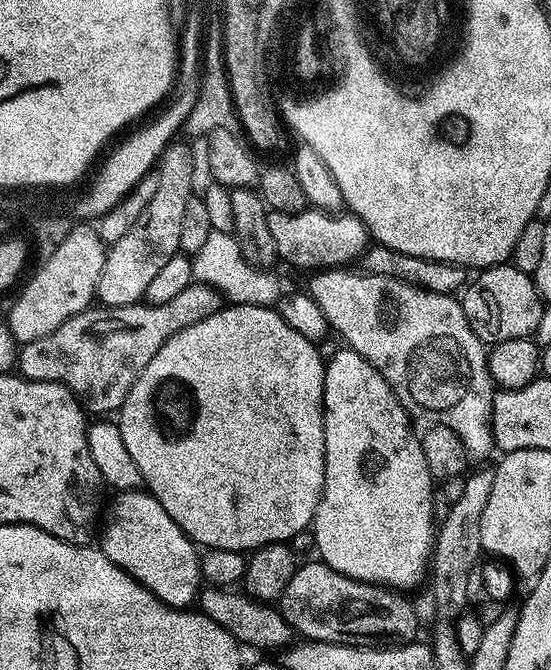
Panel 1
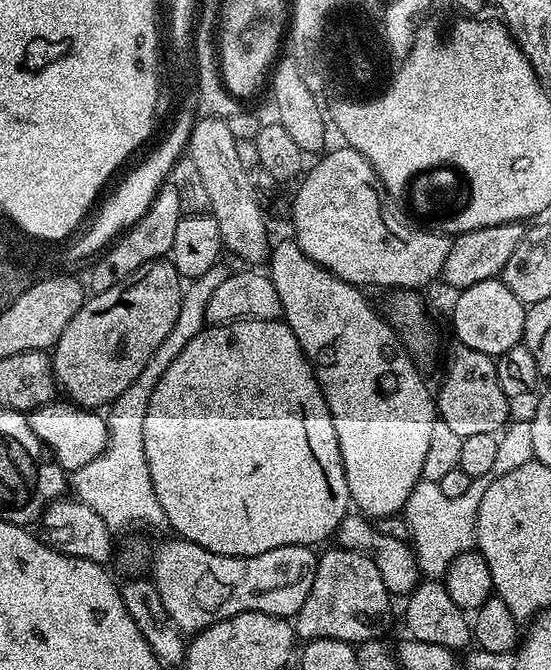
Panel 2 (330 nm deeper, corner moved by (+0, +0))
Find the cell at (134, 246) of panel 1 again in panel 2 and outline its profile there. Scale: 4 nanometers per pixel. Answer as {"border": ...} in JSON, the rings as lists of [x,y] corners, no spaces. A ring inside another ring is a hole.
{"border":[[[161,258],[144,264],[134,274],[130,274],[122,282],[110,286],[110,290],[102,290],[97,296],[89,295],[84,305],[70,318],[70,326],[62,330],[58,342],[51,349],[52,375],[61,393],[65,392],[71,403],[89,410],[100,410],[111,405],[113,400],[142,374],[144,367],[150,362],[150,354],[166,342],[166,334],[178,319],[179,307],[185,289],[182,287],[182,278],[173,266],[171,259]]]}

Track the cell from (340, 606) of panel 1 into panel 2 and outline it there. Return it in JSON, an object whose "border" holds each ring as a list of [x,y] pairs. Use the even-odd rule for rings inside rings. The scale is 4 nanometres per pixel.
{"border":[[[332,546],[329,552],[319,553],[314,586],[310,586],[306,602],[302,602],[294,617],[295,635],[304,642],[322,638],[363,642],[383,637],[392,620],[388,600],[390,593],[382,582],[382,574],[378,574],[378,566],[367,554]]]}

